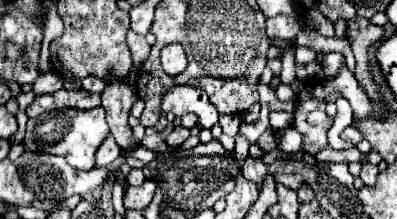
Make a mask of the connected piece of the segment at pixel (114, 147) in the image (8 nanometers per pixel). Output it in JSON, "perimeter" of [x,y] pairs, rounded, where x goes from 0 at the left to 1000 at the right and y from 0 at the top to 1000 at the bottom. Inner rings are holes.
{"perimeter":[[[277,612],[242,694],[242,758],[277,758],[302,703],[307,703],[307,676],[292,658],[287,621]]]}

